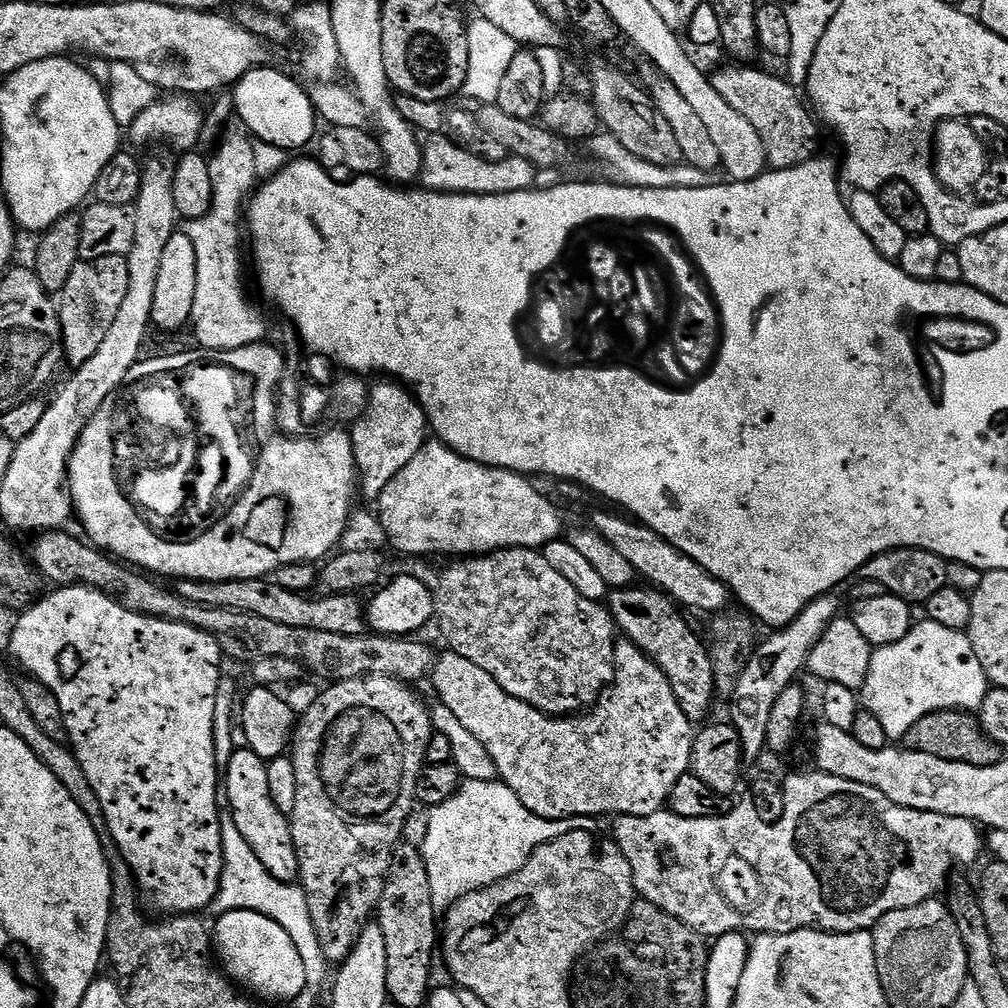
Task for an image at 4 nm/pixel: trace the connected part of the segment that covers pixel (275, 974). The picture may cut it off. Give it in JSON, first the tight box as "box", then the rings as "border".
{"box":[214,909,308,1001],"border":[[[250,909],[225,912],[214,924],[214,952],[222,965],[223,971],[241,989],[265,996],[268,1000],[295,1001],[308,988],[306,966],[302,966],[302,954],[294,946],[290,934],[270,918],[266,918]]]}

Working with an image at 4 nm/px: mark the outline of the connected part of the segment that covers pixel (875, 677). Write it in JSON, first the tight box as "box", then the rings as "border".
{"box":[862,618,989,741],"border":[[[924,618],[922,622],[913,623],[910,634],[890,646],[875,649],[870,660],[870,674],[862,689],[862,704],[878,722],[882,722],[889,741],[903,741],[904,736],[926,714],[931,712],[950,712],[963,710],[975,713],[982,706],[989,690],[988,675],[982,670],[982,662],[978,662],[978,654],[974,654],[974,646],[967,632],[950,630],[946,626],[938,626],[938,622]]]}

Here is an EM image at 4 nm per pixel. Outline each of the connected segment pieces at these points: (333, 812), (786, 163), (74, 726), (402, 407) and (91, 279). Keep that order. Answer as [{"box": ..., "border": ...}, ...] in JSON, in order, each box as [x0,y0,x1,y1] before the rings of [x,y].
[{"box":[290,676,433,962],"border":[[[362,676],[353,680],[341,680],[333,683],[308,709],[299,717],[295,725],[294,735],[290,745],[290,759],[294,766],[294,774],[298,777],[298,798],[294,801],[294,810],[290,817],[294,850],[300,859],[299,885],[303,888],[310,916],[314,922],[314,930],[318,934],[318,942],[324,951],[324,959],[329,962],[343,962],[350,954],[350,950],[358,942],[362,930],[373,919],[374,913],[380,907],[384,879],[390,870],[390,858],[394,854],[396,845],[401,843],[406,826],[406,818],[410,814],[412,805],[417,803],[418,789],[420,787],[420,771],[426,766],[424,755],[426,746],[433,734],[432,713],[429,705],[423,704],[407,683],[394,677]]]},{"box":[710,66,820,169],"border":[[[756,66],[732,67],[736,68],[720,68],[716,73],[713,71],[710,76],[712,85],[732,109],[738,110],[738,114],[742,114],[742,118],[746,118],[746,122],[758,130],[758,138],[762,138],[762,146],[766,146],[769,165],[773,169],[793,168],[813,159],[820,144],[820,132],[816,129],[818,120],[801,93],[783,75],[775,76],[772,72],[752,68]]]},{"box":[12,584,224,916],"border":[[[84,584],[60,586],[52,590],[49,596],[42,596],[19,613],[20,621],[12,632],[13,658],[28,671],[25,673],[31,674],[50,690],[54,690],[54,698],[58,698],[58,706],[62,706],[62,714],[66,718],[70,747],[76,753],[82,770],[86,770],[86,778],[90,778],[90,786],[94,786],[94,794],[98,794],[98,802],[102,802],[102,810],[108,823],[108,835],[114,838],[114,842],[118,842],[118,850],[128,863],[128,869],[136,878],[136,887],[146,897],[147,903],[149,900],[160,914],[187,916],[203,913],[203,908],[207,909],[216,899],[224,869],[224,847],[220,825],[222,765],[216,761],[214,742],[215,696],[218,694],[222,679],[220,644],[211,634],[198,630],[194,626],[182,622],[159,620],[154,616],[143,616],[126,610],[111,596],[96,588],[87,588]]]},{"box":[350,378,430,501],"border":[[[384,378],[381,384],[372,384],[368,393],[368,408],[360,419],[351,425],[350,435],[352,438],[352,449],[354,450],[354,462],[356,463],[356,474],[358,477],[358,492],[362,497],[379,501],[382,490],[390,484],[397,473],[404,468],[414,454],[429,439],[430,425],[424,407],[416,401],[415,395],[403,383],[392,378]]]},{"box":[58,256,130,365],"border":[[[126,256],[81,260],[74,266],[70,282],[66,282],[64,291],[58,296],[64,359],[69,365],[85,364],[94,358],[94,354],[98,354],[98,346],[102,346],[106,334],[110,334],[110,326],[114,326],[114,318],[118,318],[118,310],[129,286],[130,266]]]}]

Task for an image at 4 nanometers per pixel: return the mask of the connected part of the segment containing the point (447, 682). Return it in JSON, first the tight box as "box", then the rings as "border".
{"box":[430,643,694,820],"border":[[[617,643],[616,677],[612,686],[607,688],[600,695],[600,699],[587,710],[571,716],[549,716],[547,712],[539,712],[534,706],[527,704],[525,700],[519,700],[506,694],[506,690],[502,690],[502,686],[498,686],[498,682],[494,682],[494,678],[490,678],[490,674],[486,674],[486,670],[482,670],[482,666],[474,666],[474,662],[470,662],[470,658],[462,658],[462,654],[451,650],[445,651],[445,653],[444,657],[441,655],[435,661],[430,673],[430,681],[432,680],[437,694],[440,695],[437,696],[439,703],[446,705],[458,717],[458,722],[462,722],[462,726],[466,726],[466,730],[470,730],[470,734],[474,734],[474,738],[478,738],[478,742],[482,742],[482,746],[486,746],[490,758],[494,758],[497,777],[506,786],[510,786],[510,790],[514,790],[514,794],[518,794],[522,806],[526,806],[526,810],[538,814],[538,818],[580,820],[585,818],[584,816],[612,816],[611,818],[649,816],[661,811],[667,805],[670,790],[674,790],[674,782],[678,782],[678,778],[682,778],[689,771],[692,763],[694,725],[686,718],[686,714],[682,714],[682,706],[678,706],[678,698],[674,696],[674,690],[670,686],[666,674],[636,644]]]}

